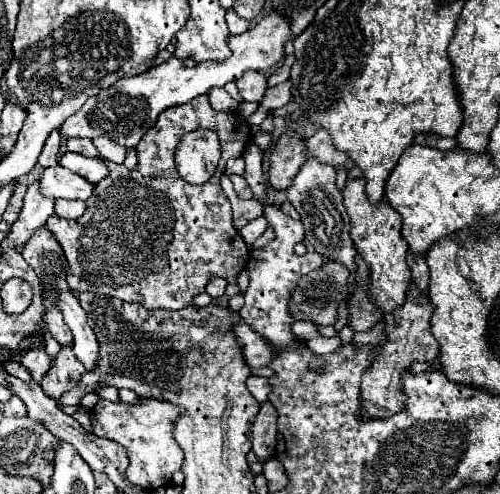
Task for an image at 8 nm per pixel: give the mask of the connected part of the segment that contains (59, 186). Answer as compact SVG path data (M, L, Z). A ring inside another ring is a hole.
M55 165L55 167L49 167L43 171L39 191L41 191L41 195L53 197L53 199L63 197L63 199L85 201L91 195L93 185L89 181L85 181L83 177L79 177L77 173Z

